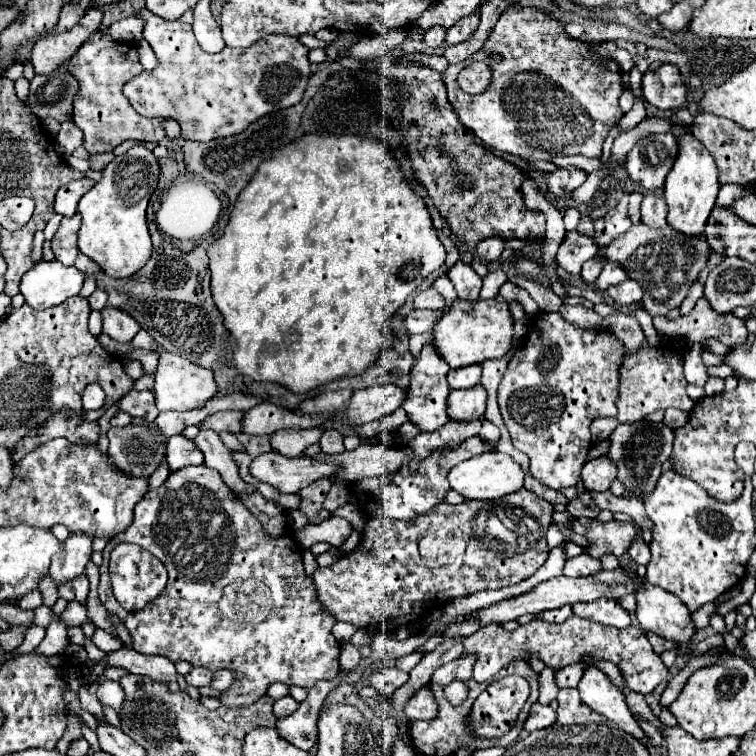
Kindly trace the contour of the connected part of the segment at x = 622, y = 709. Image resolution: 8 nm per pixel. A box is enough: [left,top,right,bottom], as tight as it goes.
[577,656,647,742]

